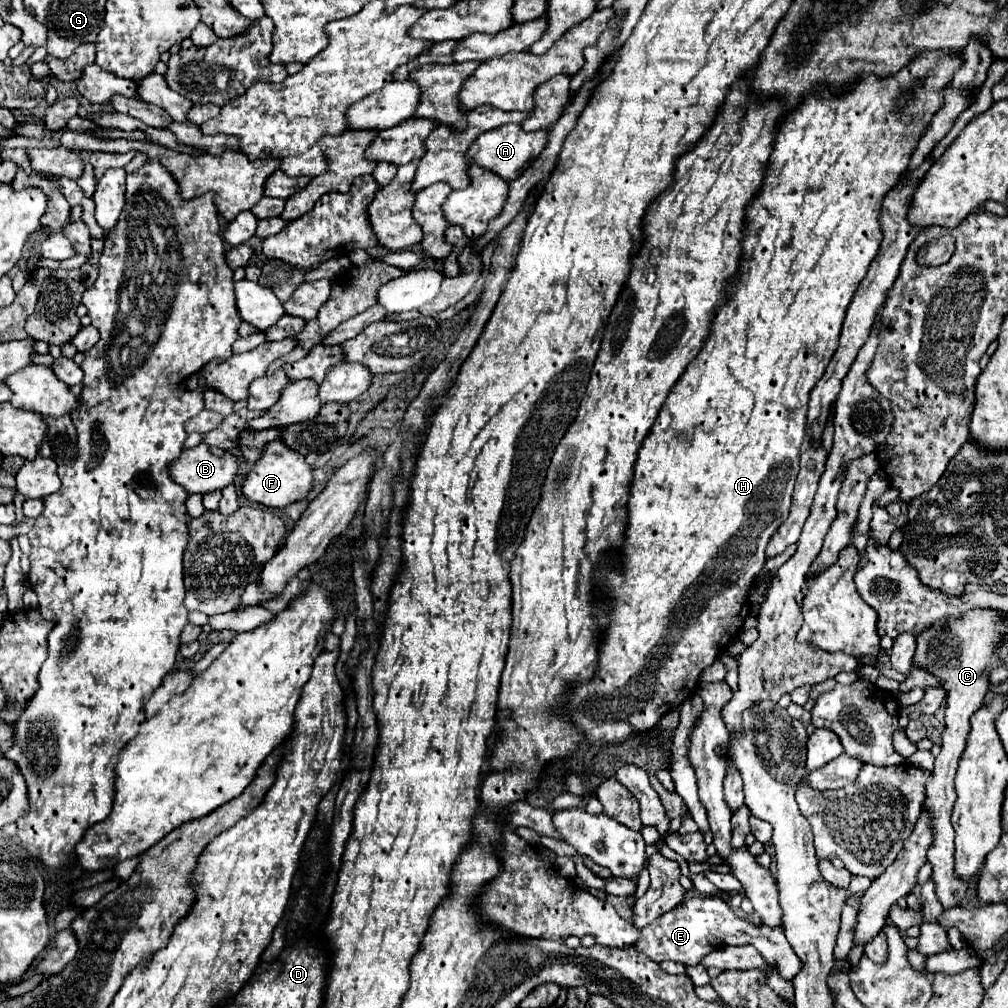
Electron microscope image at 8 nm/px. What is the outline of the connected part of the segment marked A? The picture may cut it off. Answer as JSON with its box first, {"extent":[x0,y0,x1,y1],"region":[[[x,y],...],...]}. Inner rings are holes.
{"extent":[465,124,547,182],"region":[[[505,124],[501,128],[487,130],[485,134],[481,134],[473,142],[473,146],[469,146],[469,154],[465,154],[465,158],[469,158],[471,164],[497,174],[505,182],[511,182],[523,174],[523,170],[537,158],[537,154],[541,154],[545,144],[547,144],[547,130],[523,132],[519,124]]]}

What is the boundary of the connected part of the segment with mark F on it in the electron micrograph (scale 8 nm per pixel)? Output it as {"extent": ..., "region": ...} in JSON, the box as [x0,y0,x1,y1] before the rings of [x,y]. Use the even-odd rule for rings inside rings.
{"extent":[241,440,313,508],"region":[[[273,440],[273,442],[265,444],[261,458],[247,472],[241,492],[247,500],[263,504],[267,508],[285,508],[291,502],[305,498],[307,492],[311,490],[311,484],[313,484],[313,470],[305,462],[305,456],[287,448],[281,440]]]}

